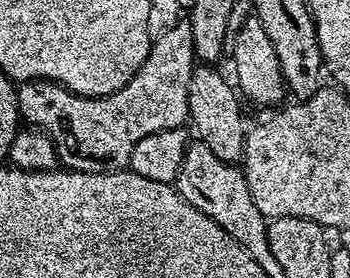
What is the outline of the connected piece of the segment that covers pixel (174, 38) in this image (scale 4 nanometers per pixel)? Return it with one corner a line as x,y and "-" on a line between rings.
182,20
153,39
149,56
124,88
108,96
82,98
57,82
24,82
17,87
18,117
25,121
27,118
31,127
42,130
54,141
59,163
65,169
111,174
129,167
132,148
144,136
187,125
188,84
195,65
192,28
189,21

